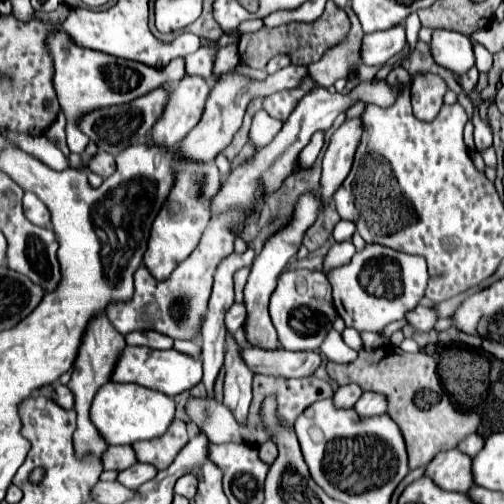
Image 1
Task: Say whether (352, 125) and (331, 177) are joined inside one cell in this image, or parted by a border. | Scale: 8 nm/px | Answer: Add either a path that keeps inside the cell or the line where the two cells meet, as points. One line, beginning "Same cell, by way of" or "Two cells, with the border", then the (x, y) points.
Same cell, by way of (350, 148)

